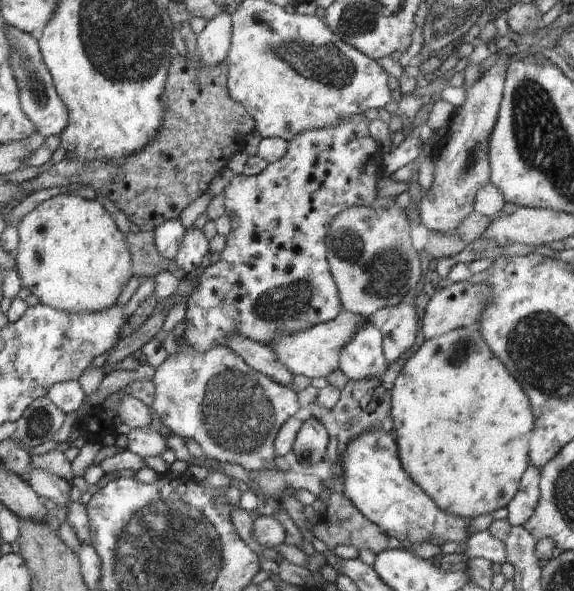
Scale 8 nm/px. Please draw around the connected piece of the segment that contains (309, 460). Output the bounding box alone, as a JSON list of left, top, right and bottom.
[292,416,329,471]

